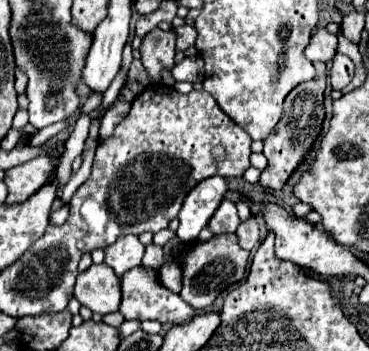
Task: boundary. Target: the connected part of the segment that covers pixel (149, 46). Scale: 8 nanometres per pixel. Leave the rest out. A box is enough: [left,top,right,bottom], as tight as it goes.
[140,29,176,83]

